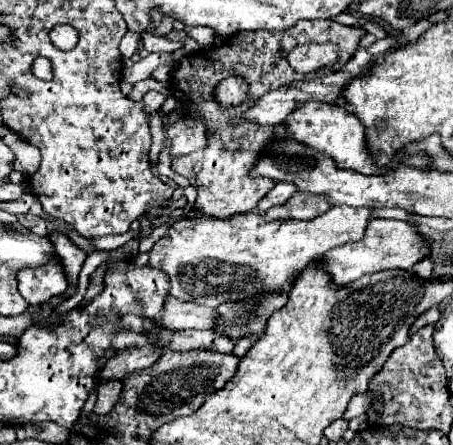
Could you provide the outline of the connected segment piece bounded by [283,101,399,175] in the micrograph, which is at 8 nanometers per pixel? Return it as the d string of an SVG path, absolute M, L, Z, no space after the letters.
M307 101L297 105L297 109L283 121L285 131L289 133L289 137L293 137L299 143L305 143L321 153L325 153L327 157L331 157L341 169L353 169L365 175L373 175L373 173L385 173L387 169L395 167L399 161L393 161L389 167L379 169L373 161L371 155L365 147L365 129L361 125L361 121L347 113L343 107L339 105L331 105L331 103L319 103L319 101Z

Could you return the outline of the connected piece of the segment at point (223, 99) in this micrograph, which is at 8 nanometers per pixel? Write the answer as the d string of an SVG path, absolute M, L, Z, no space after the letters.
M227 77L219 83L215 97L223 107L239 105L247 97L247 83L241 77Z

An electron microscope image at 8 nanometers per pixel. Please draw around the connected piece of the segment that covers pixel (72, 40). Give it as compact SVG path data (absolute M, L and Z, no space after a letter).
M57 25L53 31L51 31L51 41L55 47L59 47L61 51L67 51L67 49L73 49L77 45L77 31L69 25Z

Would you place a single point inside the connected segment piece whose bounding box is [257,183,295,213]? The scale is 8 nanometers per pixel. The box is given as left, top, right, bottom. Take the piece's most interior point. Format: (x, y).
(281, 192)

